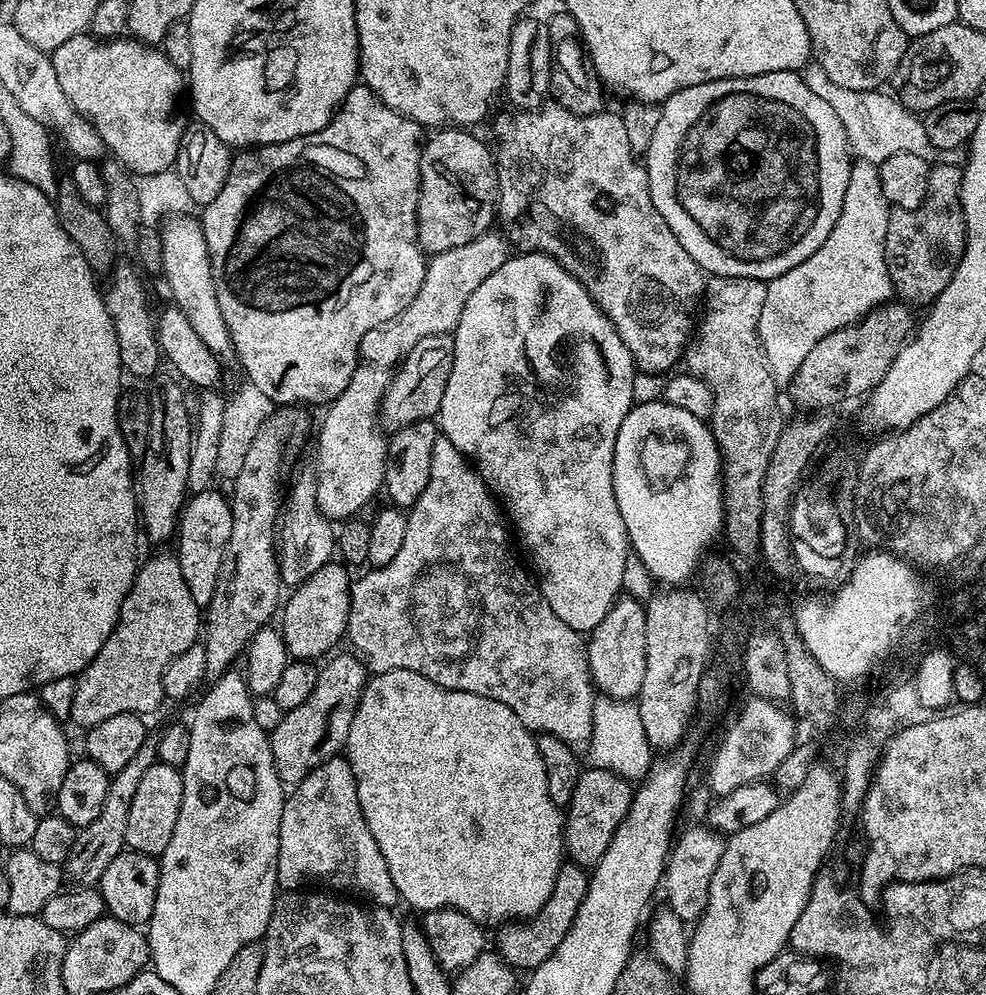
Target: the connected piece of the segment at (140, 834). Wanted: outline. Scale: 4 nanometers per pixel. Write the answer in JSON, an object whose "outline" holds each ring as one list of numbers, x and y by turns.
{"outline":[[159,762,152,764,150,770,142,774,142,782,138,782,138,790,134,790,134,802,130,802,130,818,126,818,125,845,133,852,141,852,143,856,159,858,166,846,170,846,170,838,182,810,183,793,184,777,181,769]]}

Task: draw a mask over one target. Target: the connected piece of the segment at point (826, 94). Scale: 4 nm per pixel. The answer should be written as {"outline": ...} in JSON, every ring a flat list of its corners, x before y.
{"outline":[[815,62,809,63,802,75,806,86,810,86,810,90,814,90,814,94,823,98,834,114,838,114,838,122,842,122,842,130,846,130,848,147,859,159,869,160,878,166,898,153,914,154,927,161,937,157,936,149,926,137,923,121,905,108,895,95,887,96,884,90,846,90,846,86,838,86,838,82,833,82,826,75,826,70]]}

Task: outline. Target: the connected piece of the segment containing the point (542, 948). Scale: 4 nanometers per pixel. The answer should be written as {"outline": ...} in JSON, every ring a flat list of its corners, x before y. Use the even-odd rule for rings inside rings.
{"outline":[[571,862,561,864,560,873,554,882,552,896,546,902,546,906,542,906,538,915,523,922,505,923,497,931,501,932,496,936,494,948,499,956,516,970,521,970,520,968,531,970,542,962,546,962,546,958,550,958,550,954,556,949,558,942,562,942,562,938,566,938,566,934,578,914,578,906,582,906,582,902,586,898,588,877,589,873,578,864]]}

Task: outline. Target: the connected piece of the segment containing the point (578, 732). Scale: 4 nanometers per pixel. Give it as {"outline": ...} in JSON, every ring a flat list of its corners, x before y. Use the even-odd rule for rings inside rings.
{"outline":[[443,434,437,435,434,442,434,458,430,462,430,482,426,482,426,490,422,490,418,502,412,505,408,512,408,529,406,538,402,542,402,550,398,550,398,555,389,564,373,567,368,570,372,572,366,573,357,584,355,581,351,585,352,601,348,611,347,639,349,641,352,639,353,646,357,648,353,649,361,657,368,658,372,652,372,616,388,616,381,622,380,629,376,632,376,660,384,667,384,670,399,670,404,674,417,672,430,678,430,682,438,682,438,686,443,688,478,694,482,698,494,698,494,702,502,702,506,706,510,706,510,710,514,710,514,714,518,714,518,718,522,718,522,722,532,733,551,734,562,738,562,742,566,742,571,748,583,749,592,738,594,706,597,702,597,697,592,696,594,683,589,675,588,646,585,637,570,626,566,626,566,622,562,622,562,618,558,618,558,614,554,614,554,610,550,610,550,602,546,602,546,598,540,593,539,583,533,579,527,567,524,569,516,561,516,556,512,553,512,544,508,541,509,525,506,520,506,525,504,525,503,519,505,520,505,517,502,515,501,505,492,495,492,491,489,490,484,479,480,477,473,461,469,460,467,456,463,456,458,450,458,446,454,446,454,442,447,440],[460,568,466,568,470,574,496,574,496,582,490,588,486,588,484,592,480,592,480,596,484,596,484,598,478,598,478,600,486,600,486,604,470,604,472,600,468,596,460,596,458,590,452,590,456,572,464,572]]}

